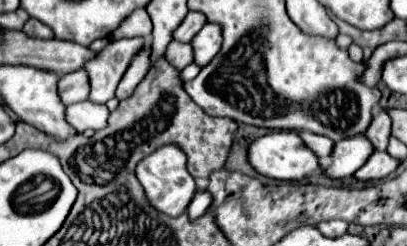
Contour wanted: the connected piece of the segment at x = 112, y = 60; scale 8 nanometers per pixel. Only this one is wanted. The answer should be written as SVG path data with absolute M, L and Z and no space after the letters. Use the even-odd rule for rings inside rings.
M145 36L137 38L123 38L123 40L111 40L97 58L89 60L85 64L85 70L91 80L91 94L89 100L97 104L105 104L115 96L115 88L119 84L119 78L123 78L123 72L127 72L127 64L147 46Z

